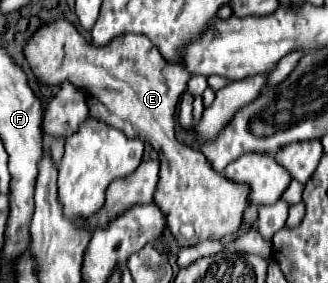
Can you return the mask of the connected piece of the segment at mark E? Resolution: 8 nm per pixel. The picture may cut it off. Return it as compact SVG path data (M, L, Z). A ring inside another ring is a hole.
M64 19L40 27L28 41L24 55L42 83L52 85L52 79L70 79L74 85L88 89L92 117L102 119L130 137L148 141L160 153L160 179L154 203L166 213L168 229L180 247L190 247L200 241L220 241L240 231L242 215L246 207L250 207L250 189L246 183L226 179L226 175L210 167L210 161L198 149L176 141L177 104L192 77L182 65L166 63L144 35L126 33L112 39L106 47L94 47ZM184 223L196 229L192 241L180 235L180 225Z

